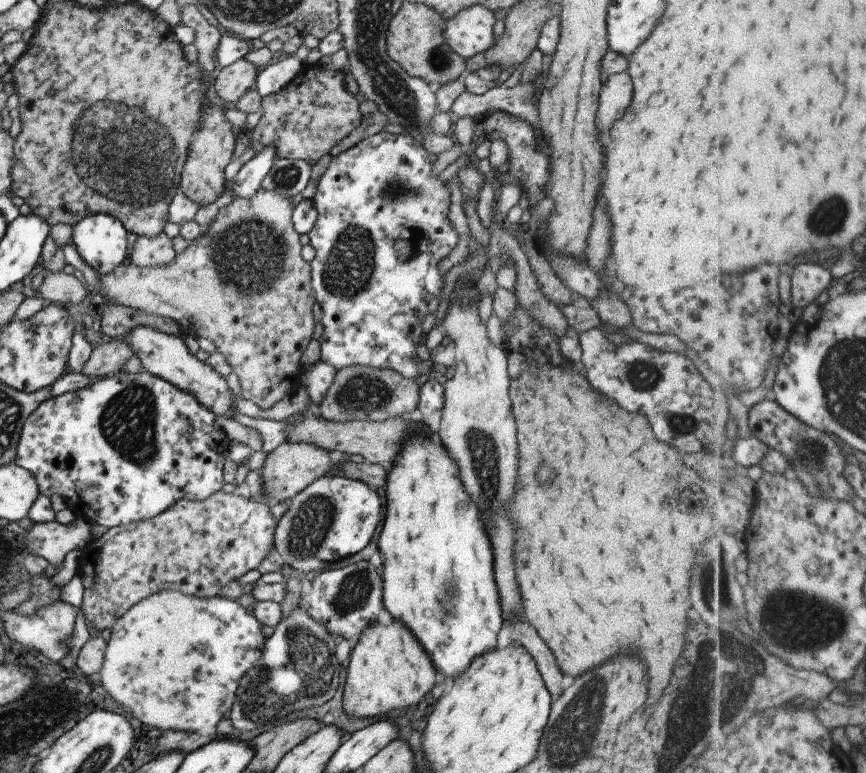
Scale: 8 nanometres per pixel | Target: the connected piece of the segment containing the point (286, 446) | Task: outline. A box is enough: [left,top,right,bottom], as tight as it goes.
[259,442,335,505]

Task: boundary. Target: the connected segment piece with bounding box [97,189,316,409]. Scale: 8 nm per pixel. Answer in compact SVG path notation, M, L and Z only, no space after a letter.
M257 189L249 198L236 198L230 201L226 206L218 209L214 218L209 222L205 235L192 240L186 248L177 253L169 264L160 267L139 268L134 265L119 265L111 272L100 276L101 291L99 292L103 298L111 299L114 304L123 305L132 309L143 311L147 314L158 317L167 317L173 319L180 328L181 336L192 335L195 338L205 337L209 339L216 348L216 352L223 355L227 364L231 366L231 370L238 378L241 385L241 396L245 400L251 400L255 406L265 409L273 406L275 402L281 400L283 396L290 395L300 384L301 369L299 366L300 356L303 354L305 347L311 339L313 332L313 315L311 315L311 306L316 301L310 285L310 264L305 261L299 250L299 233L294 230L292 225L291 197L285 196L283 193L275 192L273 189Z

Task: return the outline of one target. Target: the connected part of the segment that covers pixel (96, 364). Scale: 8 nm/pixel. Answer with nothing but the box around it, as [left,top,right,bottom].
[80,340,132,377]

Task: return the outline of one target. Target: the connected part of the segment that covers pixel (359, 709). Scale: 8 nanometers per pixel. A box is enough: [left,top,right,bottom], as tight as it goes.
[342,619,435,720]

